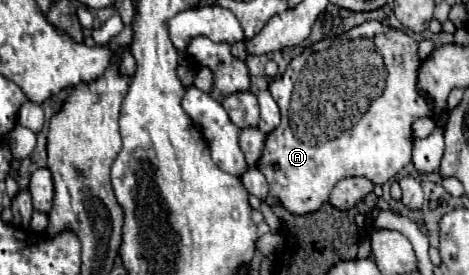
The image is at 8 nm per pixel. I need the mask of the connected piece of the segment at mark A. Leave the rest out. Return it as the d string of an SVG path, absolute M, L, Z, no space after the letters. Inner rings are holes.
M366 21L336 39L324 39L306 47L300 57L294 57L284 75L268 87L282 111L282 123L266 137L262 157L256 163L270 185L264 201L268 205L280 201L288 211L304 215L320 209L320 205L328 201L332 187L344 177L366 177L374 185L390 183L394 175L410 163L412 123L420 117L434 115L428 103L430 97L418 89L416 79L420 65L422 59L418 57L416 39L382 21ZM290 109L296 109L296 135L290 127Z

